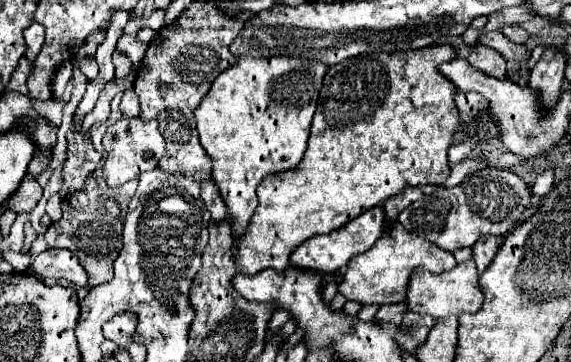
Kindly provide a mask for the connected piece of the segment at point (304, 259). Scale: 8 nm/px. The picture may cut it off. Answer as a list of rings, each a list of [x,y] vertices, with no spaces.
[[[381,206],[369,208],[367,212],[363,212],[361,216],[357,216],[355,220],[347,222],[345,226],[329,232],[329,234],[321,234],[321,236],[313,236],[307,242],[303,242],[293,254],[291,254],[291,264],[297,268],[311,268],[311,270],[319,270],[323,274],[331,274],[337,272],[339,268],[345,268],[347,262],[361,252],[367,252],[377,238],[383,234],[383,224],[385,224],[385,210]]]

